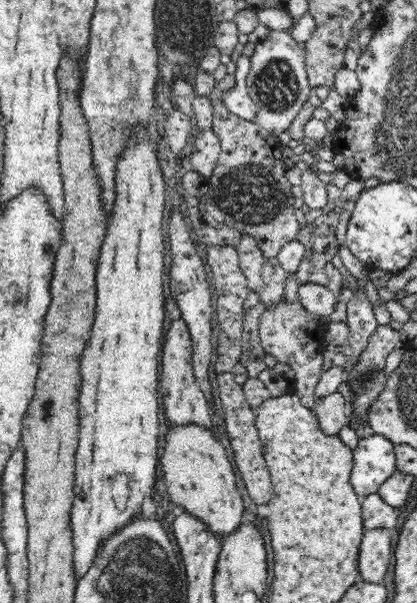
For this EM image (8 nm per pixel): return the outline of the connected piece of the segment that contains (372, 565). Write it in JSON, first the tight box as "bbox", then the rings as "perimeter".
{"bbox":[358,529,392,583],"perimeter":[[[374,529],[368,531],[360,545],[358,569],[362,579],[368,583],[382,583],[392,555],[390,531]]]}

